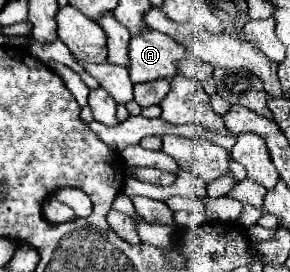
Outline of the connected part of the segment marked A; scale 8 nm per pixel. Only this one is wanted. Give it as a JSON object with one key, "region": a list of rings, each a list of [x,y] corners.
{"region":[[[144,29],[130,37],[128,45],[128,71],[132,83],[146,83],[162,77],[176,75],[176,61],[192,57],[188,49],[168,35]]]}

